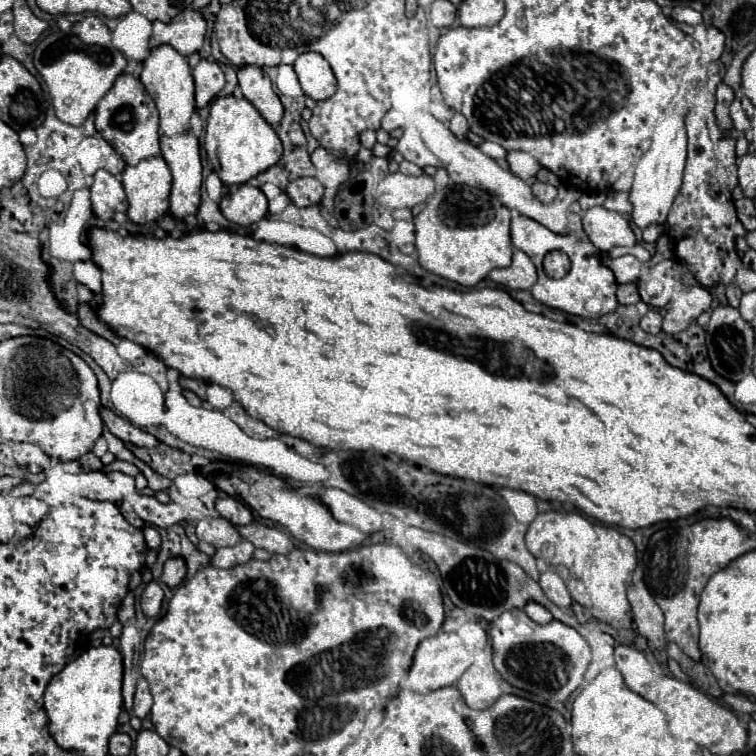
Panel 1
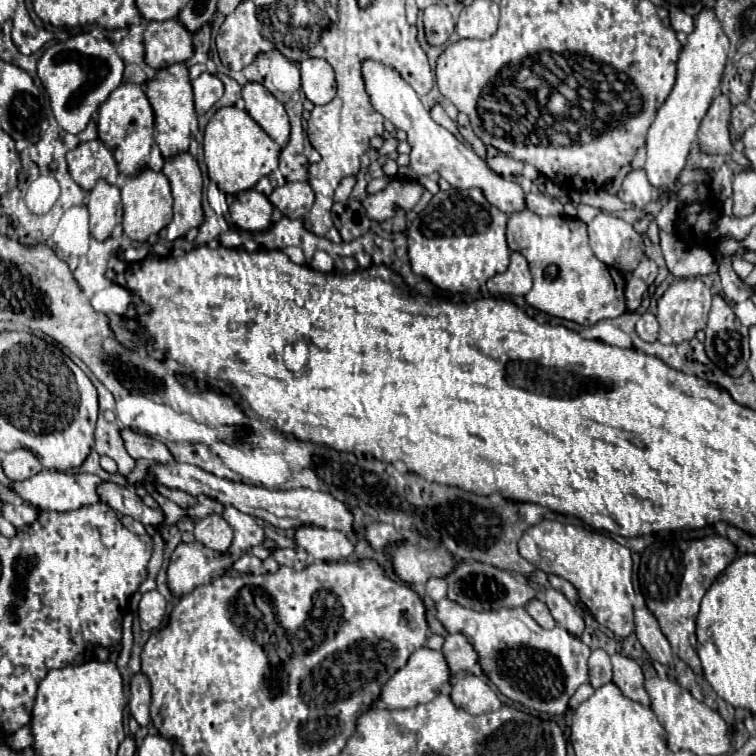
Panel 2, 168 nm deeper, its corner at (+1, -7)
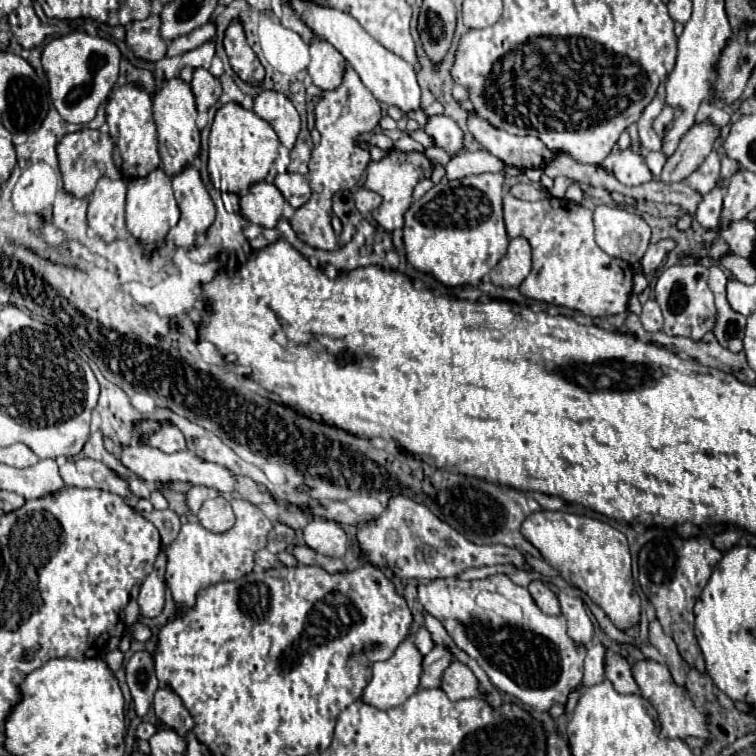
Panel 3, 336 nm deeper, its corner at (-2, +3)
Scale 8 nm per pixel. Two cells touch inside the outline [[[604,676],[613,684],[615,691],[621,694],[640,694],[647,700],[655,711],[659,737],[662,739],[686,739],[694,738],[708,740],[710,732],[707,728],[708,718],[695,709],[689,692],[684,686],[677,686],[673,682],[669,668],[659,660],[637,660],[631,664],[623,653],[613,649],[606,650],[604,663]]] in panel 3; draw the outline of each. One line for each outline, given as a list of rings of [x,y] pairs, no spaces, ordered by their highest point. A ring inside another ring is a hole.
[[[613,649],[606,650],[605,679],[609,680],[615,691],[621,694],[640,694],[639,686],[631,672],[631,665],[623,653]]]
[[[637,660],[631,665],[631,672],[637,686],[639,686],[640,696],[647,700],[655,711],[659,737],[662,739],[686,739],[694,738],[708,740],[710,732],[707,728],[708,718],[703,713],[695,709],[689,692],[684,686],[677,686],[673,682],[669,668],[659,660]]]

